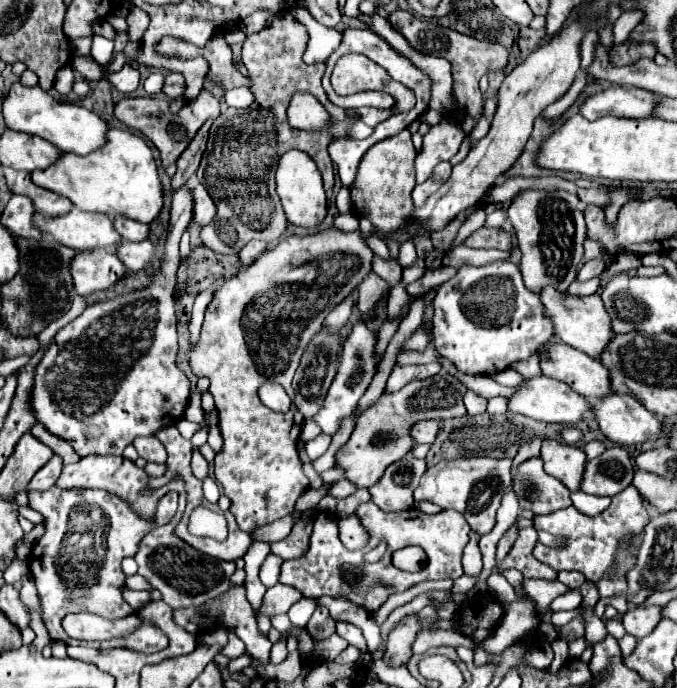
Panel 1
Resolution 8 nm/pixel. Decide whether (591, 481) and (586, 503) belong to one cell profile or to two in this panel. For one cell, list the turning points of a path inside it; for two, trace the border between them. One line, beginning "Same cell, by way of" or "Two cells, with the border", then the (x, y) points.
Two cells, with the border (580, 490), (583, 490), (585, 493), (593, 494), (596, 496), (611, 497)

